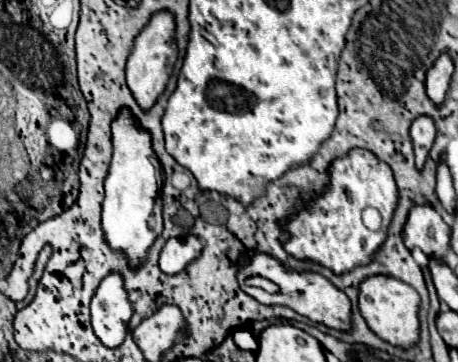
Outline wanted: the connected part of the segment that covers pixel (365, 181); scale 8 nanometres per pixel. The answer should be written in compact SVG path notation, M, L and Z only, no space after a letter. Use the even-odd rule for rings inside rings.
M353 149L347 157L333 161L329 173L331 173L331 185L329 185L329 189L321 197L313 199L309 203L309 207L301 209L291 221L281 221L281 225L291 235L291 239L285 243L285 251L289 255L293 255L299 261L319 263L319 265L331 269L335 275L341 275L341 273L349 273L357 265L367 265L371 261L371 257L381 249L381 245L387 239L387 227L389 227L389 223L393 219L393 213L397 209L397 203L399 203L399 191L397 191L391 167L387 163L379 161L373 153L369 153L365 149ZM365 207L375 207L381 213L381 217L383 217L383 229L369 231L363 225L361 213L363 213Z

